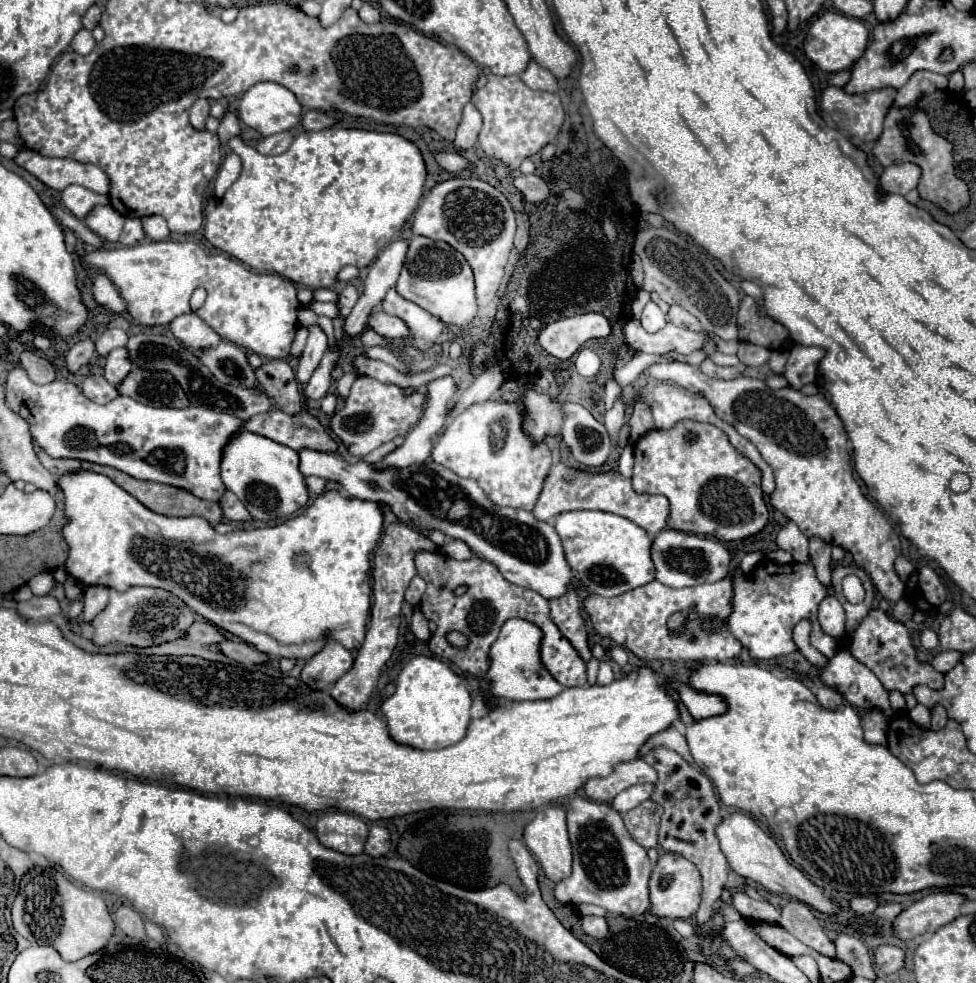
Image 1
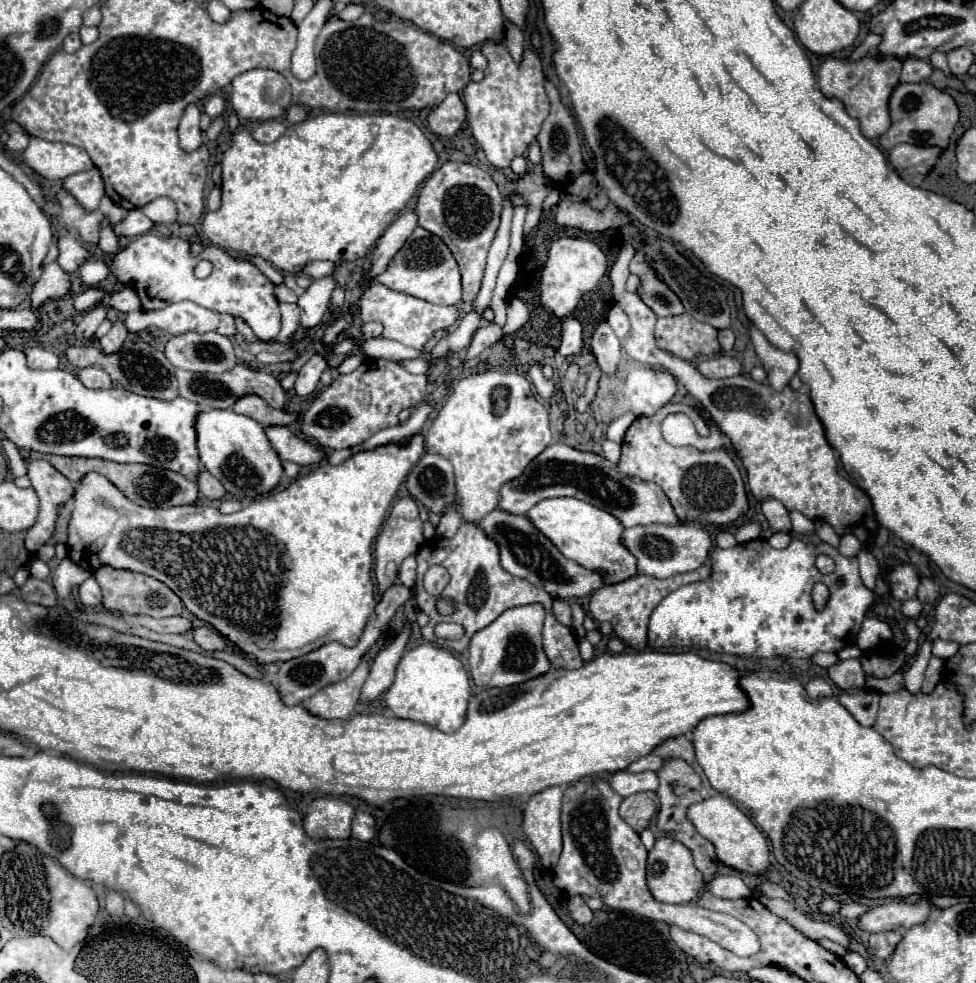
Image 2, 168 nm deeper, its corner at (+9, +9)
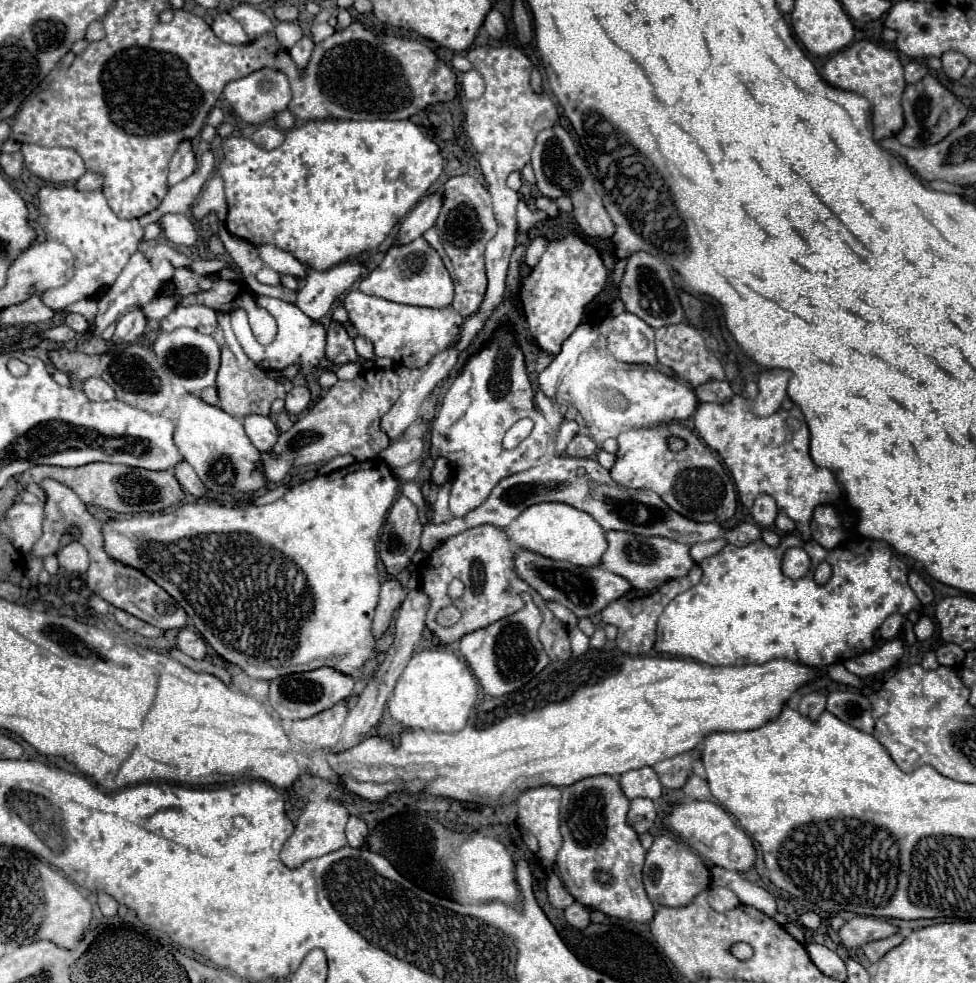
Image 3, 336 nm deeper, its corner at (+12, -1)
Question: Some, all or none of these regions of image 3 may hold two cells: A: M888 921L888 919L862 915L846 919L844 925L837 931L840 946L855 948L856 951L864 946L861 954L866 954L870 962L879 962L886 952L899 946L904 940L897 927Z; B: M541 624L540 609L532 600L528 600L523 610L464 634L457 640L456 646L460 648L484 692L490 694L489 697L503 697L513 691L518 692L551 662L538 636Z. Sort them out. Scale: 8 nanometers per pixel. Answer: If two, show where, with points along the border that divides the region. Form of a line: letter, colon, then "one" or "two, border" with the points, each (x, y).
A: two, border (897, 931), (885, 937), (869, 941), (864, 946)
B: one

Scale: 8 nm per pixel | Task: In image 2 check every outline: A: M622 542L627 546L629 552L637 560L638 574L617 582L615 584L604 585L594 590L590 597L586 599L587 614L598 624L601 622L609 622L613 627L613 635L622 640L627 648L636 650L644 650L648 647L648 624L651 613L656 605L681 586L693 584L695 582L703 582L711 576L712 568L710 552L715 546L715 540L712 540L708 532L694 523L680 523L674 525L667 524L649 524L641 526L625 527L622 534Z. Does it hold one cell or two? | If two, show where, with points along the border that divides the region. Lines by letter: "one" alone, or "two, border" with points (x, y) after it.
A: two, border (708, 560), (697, 569), (684, 571), (665, 578), (644, 573), (638, 574)

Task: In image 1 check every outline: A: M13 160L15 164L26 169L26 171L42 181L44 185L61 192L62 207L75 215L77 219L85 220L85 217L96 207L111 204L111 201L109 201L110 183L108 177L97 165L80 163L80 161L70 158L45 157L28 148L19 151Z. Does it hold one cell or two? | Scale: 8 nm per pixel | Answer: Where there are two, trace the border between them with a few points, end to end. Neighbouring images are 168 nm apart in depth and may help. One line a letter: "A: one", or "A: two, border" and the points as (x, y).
A: two, border (60, 191), (66, 186), (75, 183), (81, 184), (95, 192), (108, 194)

